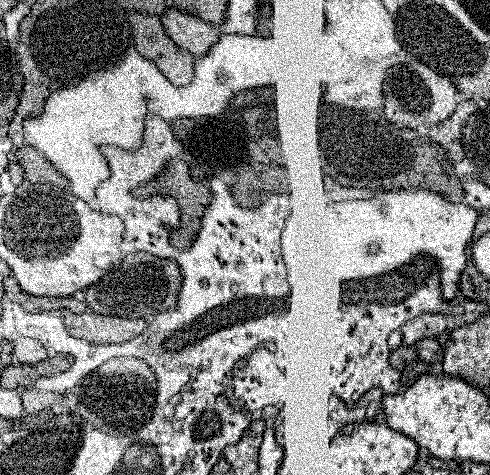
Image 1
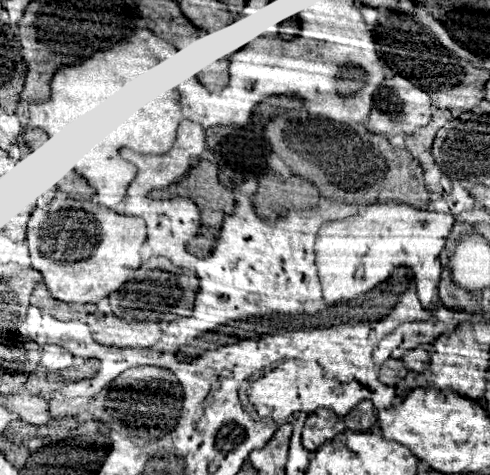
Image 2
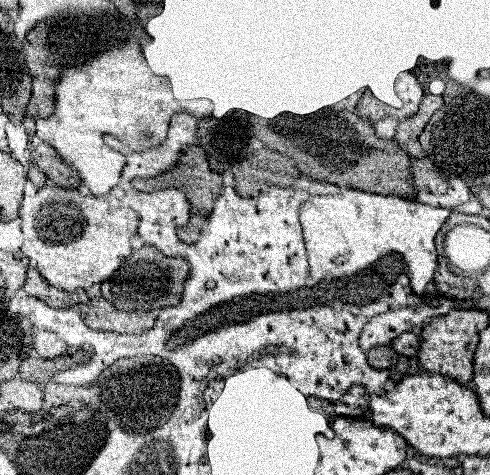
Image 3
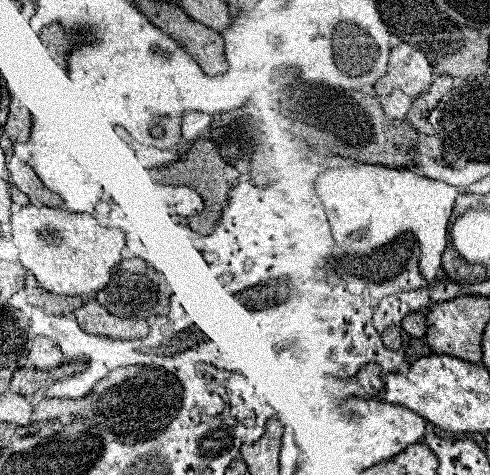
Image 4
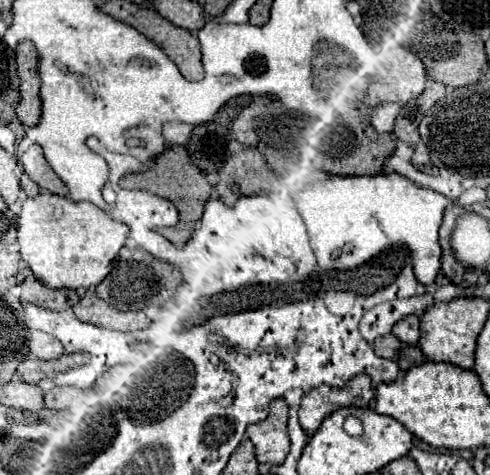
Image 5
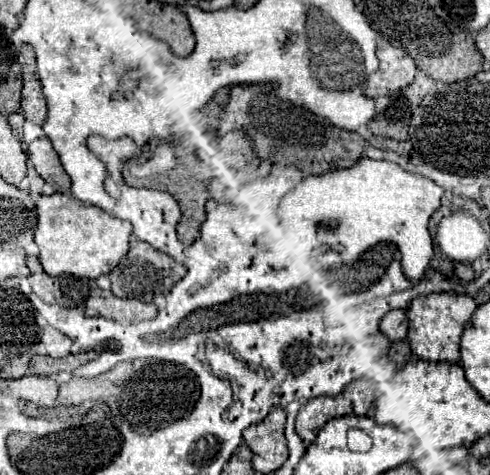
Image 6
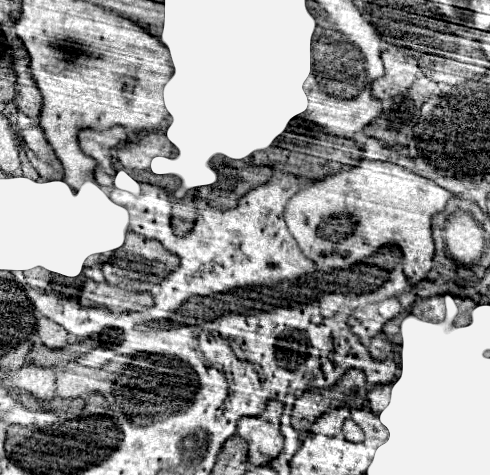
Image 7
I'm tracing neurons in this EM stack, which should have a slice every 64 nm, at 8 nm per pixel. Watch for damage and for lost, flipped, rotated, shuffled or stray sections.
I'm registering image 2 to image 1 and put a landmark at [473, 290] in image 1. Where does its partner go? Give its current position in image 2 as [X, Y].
[449, 302]

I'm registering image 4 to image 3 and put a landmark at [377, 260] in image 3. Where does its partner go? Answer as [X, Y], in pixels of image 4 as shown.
[393, 240]

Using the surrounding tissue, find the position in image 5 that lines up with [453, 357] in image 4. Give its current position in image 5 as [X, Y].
[446, 366]

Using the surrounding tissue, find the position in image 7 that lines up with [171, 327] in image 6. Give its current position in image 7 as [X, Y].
[167, 321]

